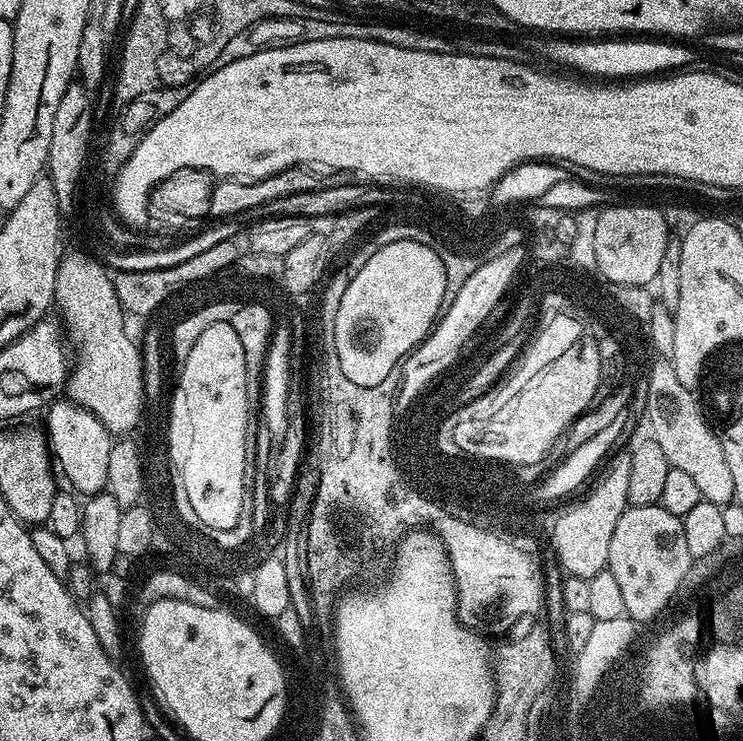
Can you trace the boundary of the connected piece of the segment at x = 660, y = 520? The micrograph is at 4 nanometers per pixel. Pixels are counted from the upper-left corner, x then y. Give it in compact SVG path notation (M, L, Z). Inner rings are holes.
M659 503L625 508L614 526L614 532L610 534L606 569L613 575L615 589L620 593L621 602L624 603L624 611L632 620L652 620L675 596L677 598L683 574L689 563L681 517L670 514L665 508L660 507Z

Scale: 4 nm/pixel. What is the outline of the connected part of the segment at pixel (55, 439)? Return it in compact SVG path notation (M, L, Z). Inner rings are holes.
M57 398L48 405L48 447L55 463L64 471L68 480L107 481L110 466L110 450L114 443L113 433L92 412L72 403L67 398Z

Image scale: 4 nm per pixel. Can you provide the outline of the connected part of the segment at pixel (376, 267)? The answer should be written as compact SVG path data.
M403 239L400 246L373 251L369 265L346 290L344 304L338 306L336 328L330 332L340 350L336 364L345 381L358 388L384 381L391 362L403 359L432 331L436 323L432 312L440 304L440 292L444 292L444 277L426 246L420 248L419 242L409 244Z

